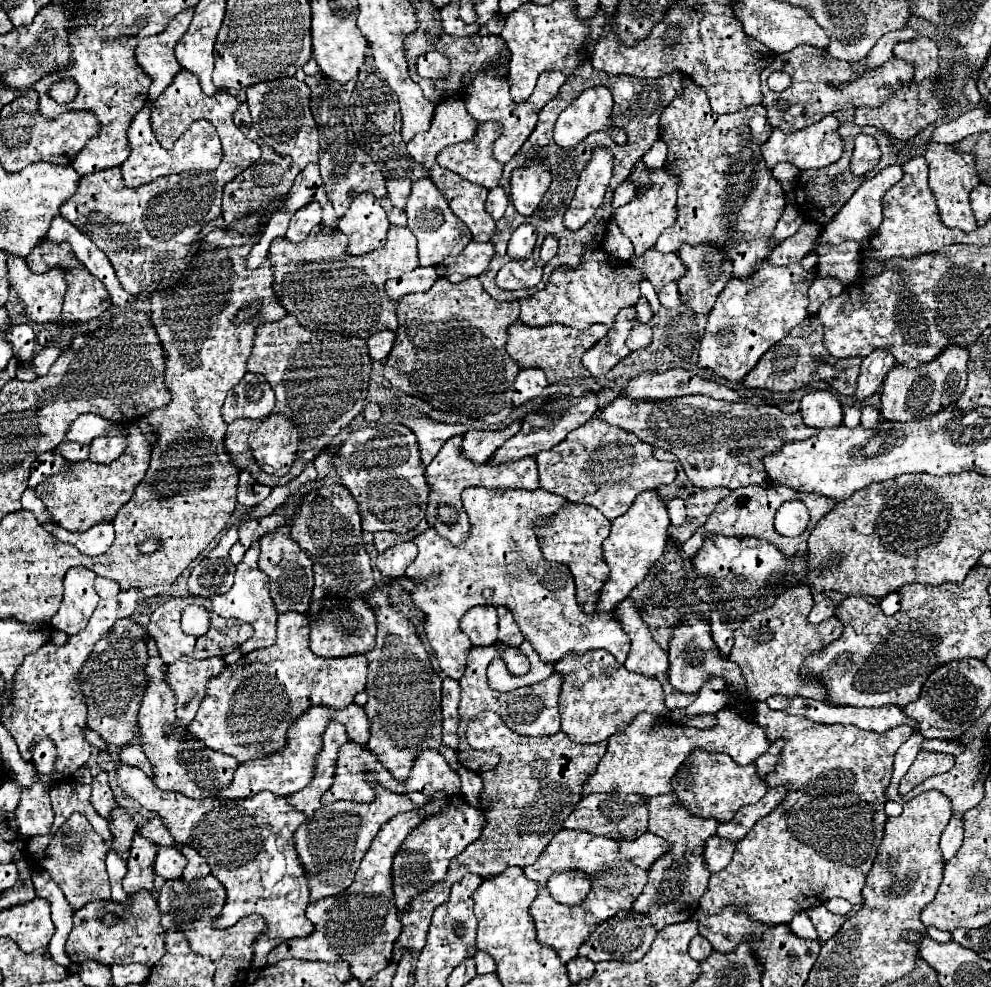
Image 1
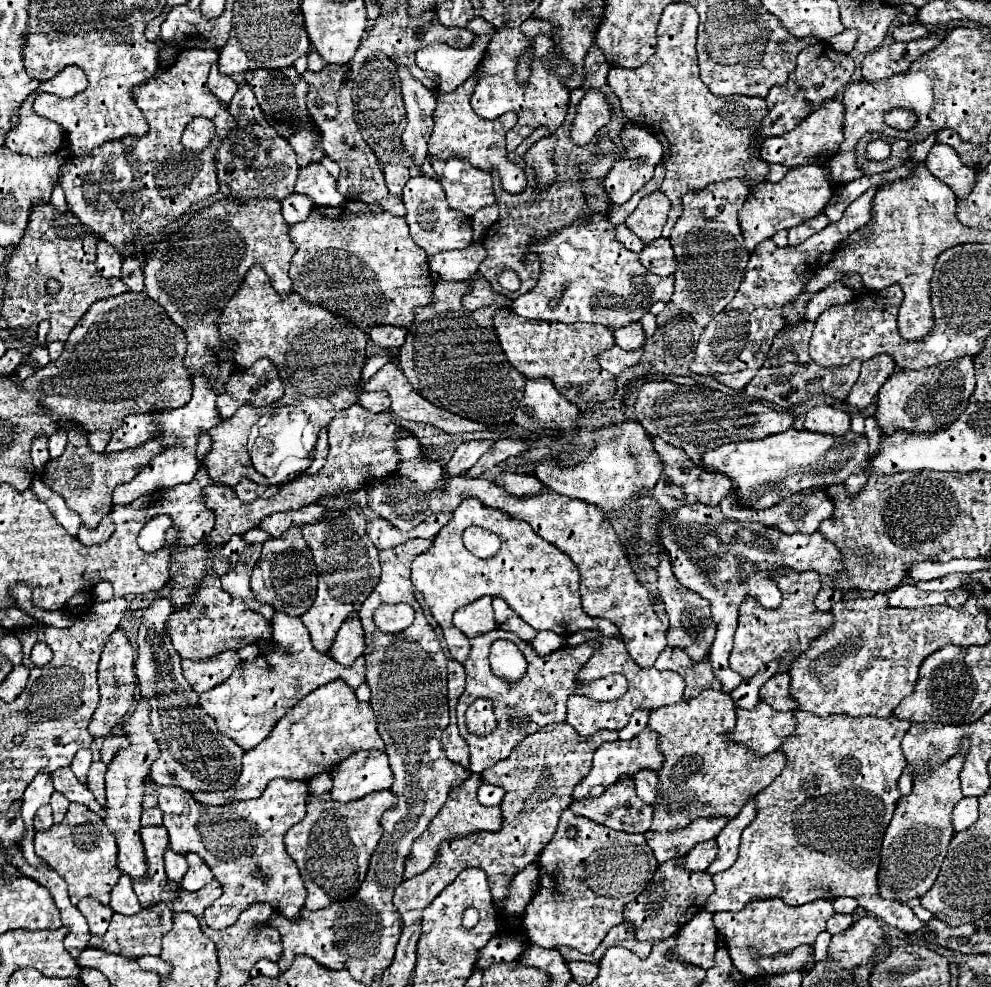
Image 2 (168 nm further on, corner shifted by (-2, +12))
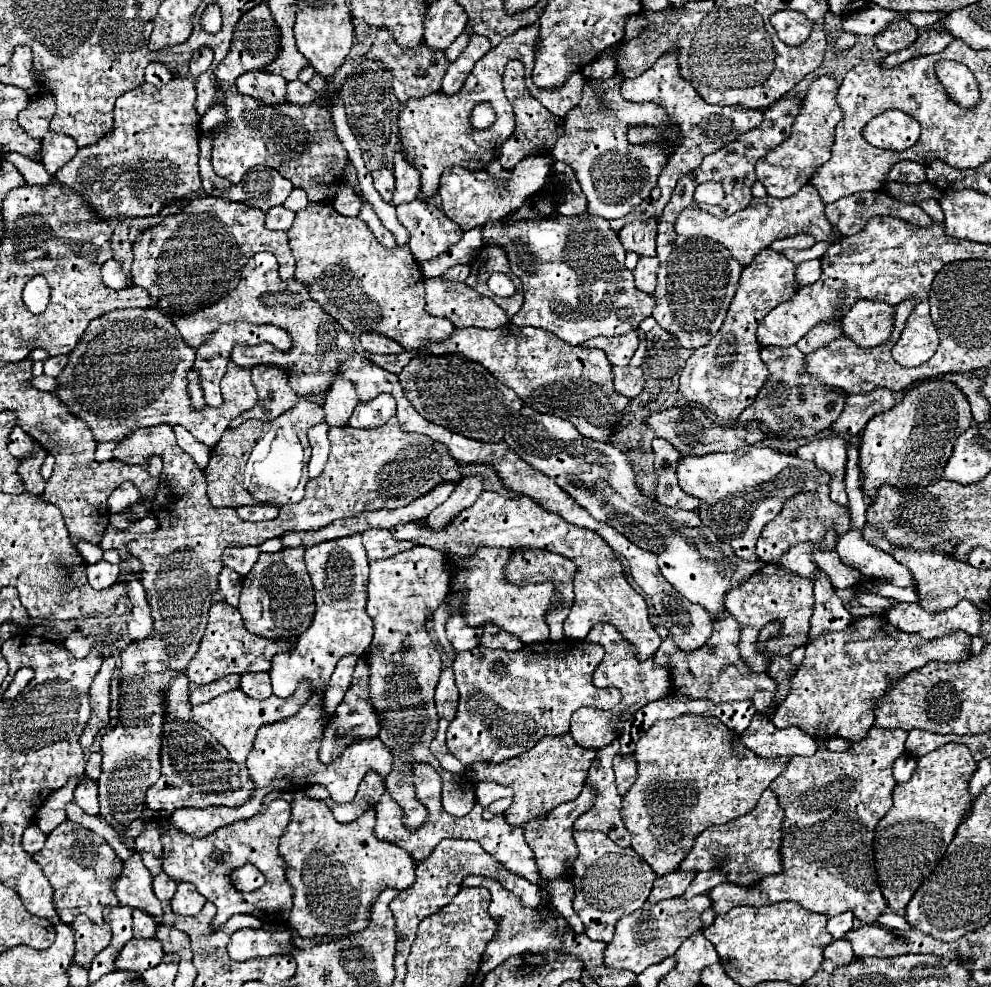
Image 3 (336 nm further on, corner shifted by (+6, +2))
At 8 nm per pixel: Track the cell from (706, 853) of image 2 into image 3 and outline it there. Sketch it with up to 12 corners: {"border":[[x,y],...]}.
{"border":[[675,872],[657,878],[647,898],[657,904],[679,898],[691,884],[695,872]]}

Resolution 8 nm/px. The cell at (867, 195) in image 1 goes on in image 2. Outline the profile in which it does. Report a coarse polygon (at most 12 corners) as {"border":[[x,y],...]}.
{"border":[[877,186],[799,246],[761,242],[691,372],[743,390],[819,256],[873,216]]}

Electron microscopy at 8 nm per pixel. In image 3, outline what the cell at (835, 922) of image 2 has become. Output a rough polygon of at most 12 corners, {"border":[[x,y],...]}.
{"border":[[835,940],[827,946],[825,958],[837,966],[855,960],[847,940]]}

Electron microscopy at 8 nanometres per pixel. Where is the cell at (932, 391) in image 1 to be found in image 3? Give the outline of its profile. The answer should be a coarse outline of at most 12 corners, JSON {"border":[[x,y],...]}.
{"border":[[931,378],[859,444],[869,504],[883,484],[941,480],[969,402]]}

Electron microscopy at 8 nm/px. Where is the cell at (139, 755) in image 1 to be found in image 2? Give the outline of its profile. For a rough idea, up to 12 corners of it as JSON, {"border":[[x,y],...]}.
{"border":[[125,734],[105,738],[101,760],[109,764],[119,750],[131,746]]}

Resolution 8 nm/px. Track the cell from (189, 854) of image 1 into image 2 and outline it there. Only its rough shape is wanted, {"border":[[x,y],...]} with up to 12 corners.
{"border":[[189,852],[181,888],[195,892],[213,880],[211,868]]}

